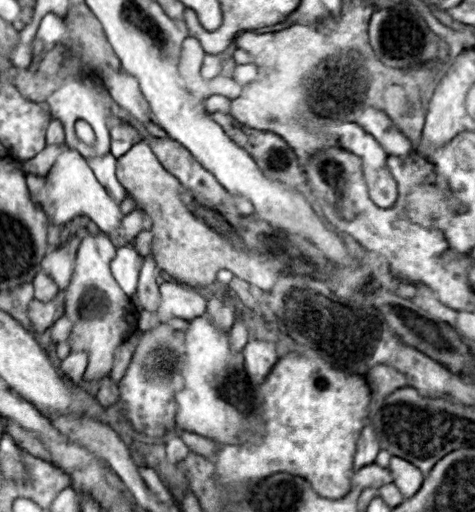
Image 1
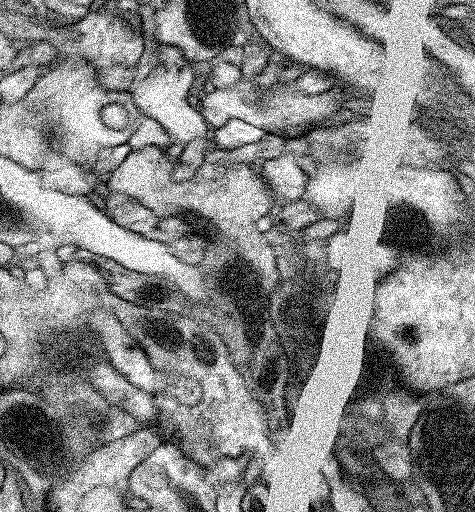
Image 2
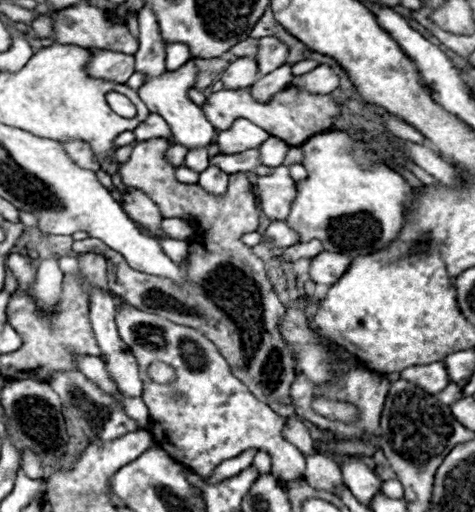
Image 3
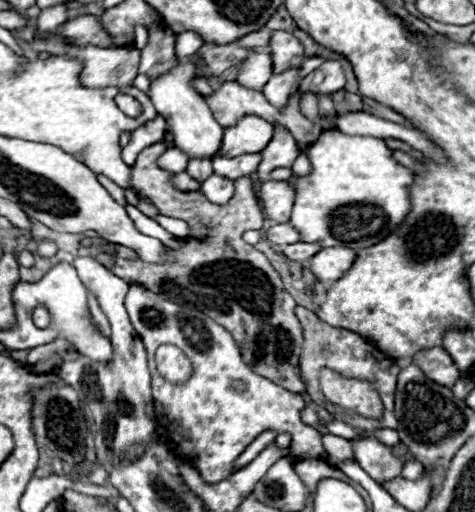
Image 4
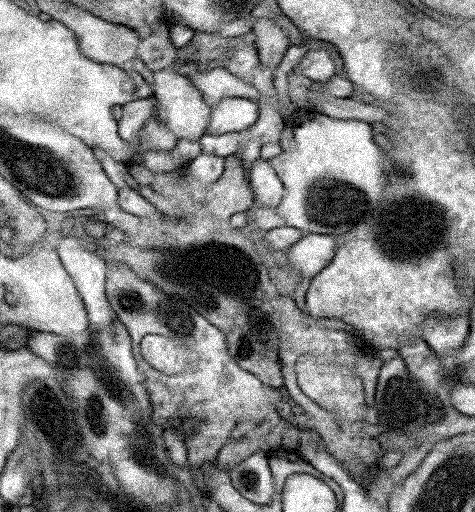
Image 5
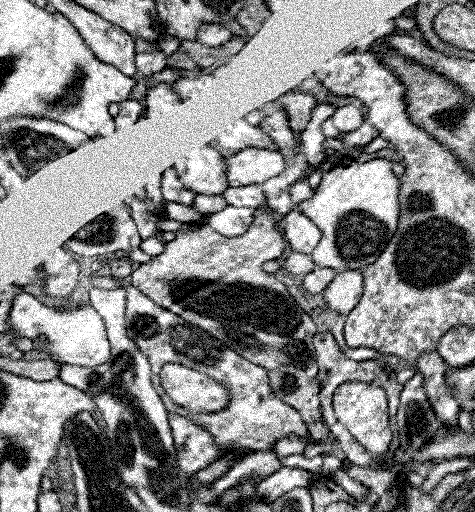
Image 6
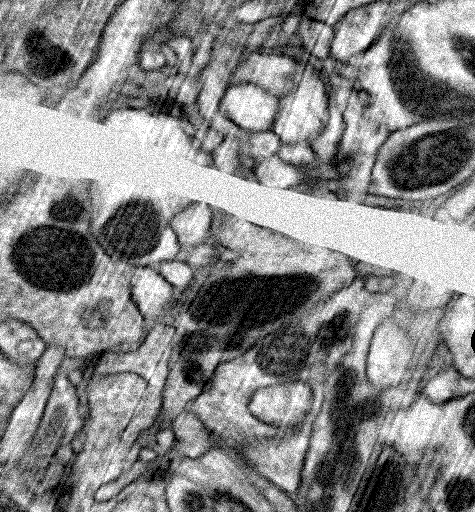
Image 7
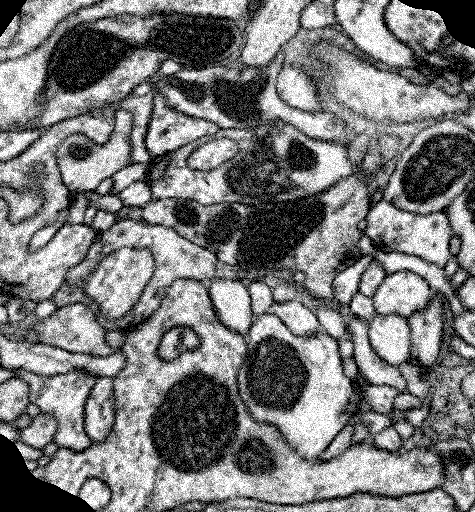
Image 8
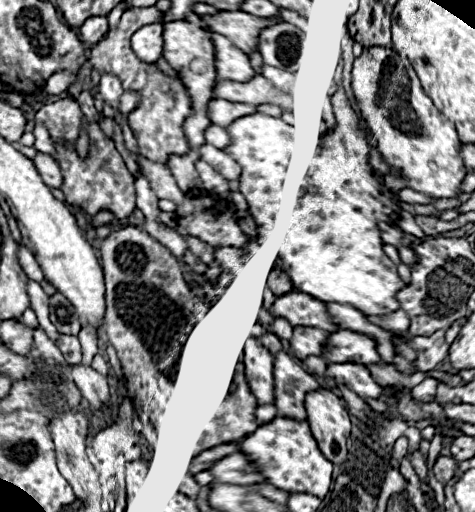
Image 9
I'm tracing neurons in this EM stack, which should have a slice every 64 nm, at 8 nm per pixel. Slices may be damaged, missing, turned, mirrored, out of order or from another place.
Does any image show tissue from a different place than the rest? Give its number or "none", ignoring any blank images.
9

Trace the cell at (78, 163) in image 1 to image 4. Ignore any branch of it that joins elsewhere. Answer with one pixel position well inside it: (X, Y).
(190, 121)

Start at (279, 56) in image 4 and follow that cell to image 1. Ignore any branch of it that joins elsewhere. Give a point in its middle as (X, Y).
(42, 315)

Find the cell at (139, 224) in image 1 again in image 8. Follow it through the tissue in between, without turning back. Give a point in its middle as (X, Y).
(372, 276)

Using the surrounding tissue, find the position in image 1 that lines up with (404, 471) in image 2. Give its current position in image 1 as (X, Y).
(438, 382)

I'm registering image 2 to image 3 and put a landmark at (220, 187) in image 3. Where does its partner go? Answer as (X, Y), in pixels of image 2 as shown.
(220, 181)

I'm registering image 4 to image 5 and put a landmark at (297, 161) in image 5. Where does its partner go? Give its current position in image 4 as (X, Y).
(309, 181)

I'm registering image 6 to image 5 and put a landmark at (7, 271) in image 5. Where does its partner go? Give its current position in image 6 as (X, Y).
(40, 314)

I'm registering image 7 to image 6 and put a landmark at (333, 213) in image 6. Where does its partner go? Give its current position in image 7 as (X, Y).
(157, 203)

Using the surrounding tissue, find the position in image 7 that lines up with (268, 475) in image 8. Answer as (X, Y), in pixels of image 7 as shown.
(63, 191)

